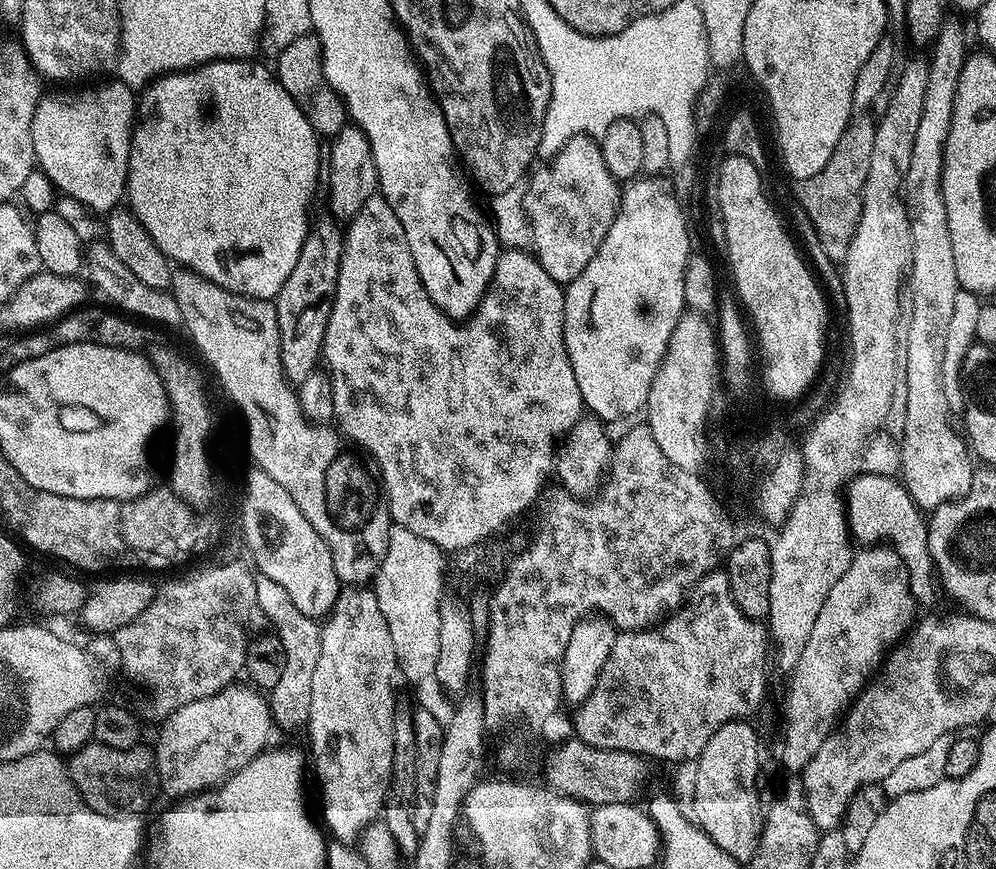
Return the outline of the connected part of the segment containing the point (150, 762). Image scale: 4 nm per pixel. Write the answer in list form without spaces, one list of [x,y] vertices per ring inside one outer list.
[[[93,742],[71,753],[66,764],[68,777],[90,810],[107,816],[140,816],[151,806],[156,792],[158,796],[156,753],[151,747],[144,747],[143,743],[138,743],[123,752]]]

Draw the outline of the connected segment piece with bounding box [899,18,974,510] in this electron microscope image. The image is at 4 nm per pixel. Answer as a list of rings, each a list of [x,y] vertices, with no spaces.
[[[953,18],[945,19],[940,26],[940,31],[936,34],[936,39],[931,45],[930,51],[932,56],[927,57],[928,62],[928,77],[926,78],[926,98],[922,105],[922,119],[918,122],[918,134],[914,138],[914,151],[910,153],[910,170],[906,170],[906,178],[904,179],[904,187],[902,195],[904,198],[904,207],[908,209],[908,221],[910,222],[910,238],[912,239],[912,267],[906,277],[906,288],[910,293],[910,319],[908,322],[908,333],[906,334],[906,354],[904,361],[906,362],[906,426],[904,427],[904,437],[900,439],[900,471],[902,483],[907,488],[910,498],[915,502],[917,508],[921,510],[935,510],[943,504],[949,504],[952,500],[959,500],[961,496],[970,490],[972,478],[974,475],[973,457],[970,455],[970,449],[966,443],[965,437],[952,429],[952,424],[948,421],[950,409],[946,400],[946,390],[944,379],[946,373],[946,333],[950,326],[950,317],[954,314],[954,298],[961,292],[960,283],[958,282],[958,270],[954,270],[954,245],[950,242],[950,226],[946,222],[946,204],[942,198],[942,174],[944,173],[944,147],[946,146],[946,138],[950,134],[950,122],[954,114],[954,98],[958,90],[958,78],[962,74],[962,66],[964,61],[970,55],[970,47],[968,48],[968,40],[964,37],[964,28],[958,21]]]

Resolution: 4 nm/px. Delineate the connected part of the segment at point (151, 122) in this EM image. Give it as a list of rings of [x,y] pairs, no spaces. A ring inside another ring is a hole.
[[[255,59],[247,60],[211,60],[197,68],[188,68],[184,72],[170,72],[157,76],[138,96],[138,119],[132,129],[132,145],[128,159],[128,186],[126,204],[132,213],[146,226],[146,234],[154,238],[158,250],[168,257],[173,265],[188,268],[202,278],[214,282],[232,292],[240,292],[255,300],[272,300],[282,289],[282,282],[290,278],[294,262],[308,236],[310,219],[308,207],[312,204],[312,195],[316,192],[316,179],[322,176],[321,137],[306,122],[306,114],[298,110],[298,102],[286,94],[286,90],[276,81],[273,69],[264,64],[255,64]]]

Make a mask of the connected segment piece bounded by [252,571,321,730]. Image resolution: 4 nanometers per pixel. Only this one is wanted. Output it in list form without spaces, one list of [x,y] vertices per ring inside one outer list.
[[[253,571],[255,586],[256,608],[261,611],[273,624],[276,635],[282,642],[286,665],[281,675],[281,681],[270,689],[269,708],[272,712],[273,723],[280,729],[300,729],[307,723],[311,701],[311,679],[315,667],[318,666],[321,649],[321,625],[315,617],[302,614],[286,590],[271,581],[266,574]]]

